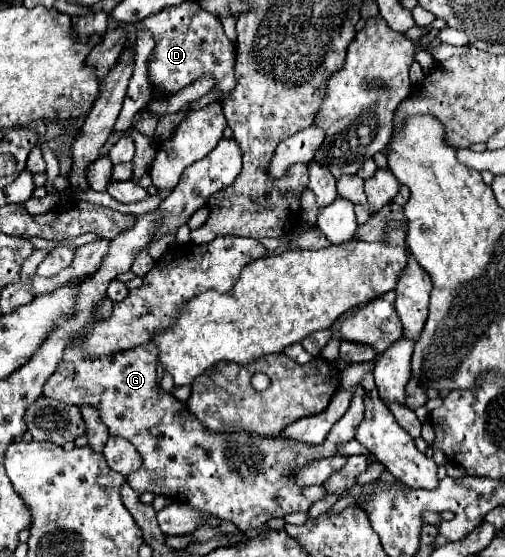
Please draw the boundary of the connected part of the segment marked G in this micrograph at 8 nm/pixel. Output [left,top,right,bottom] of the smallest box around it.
[44,333,364,535]

